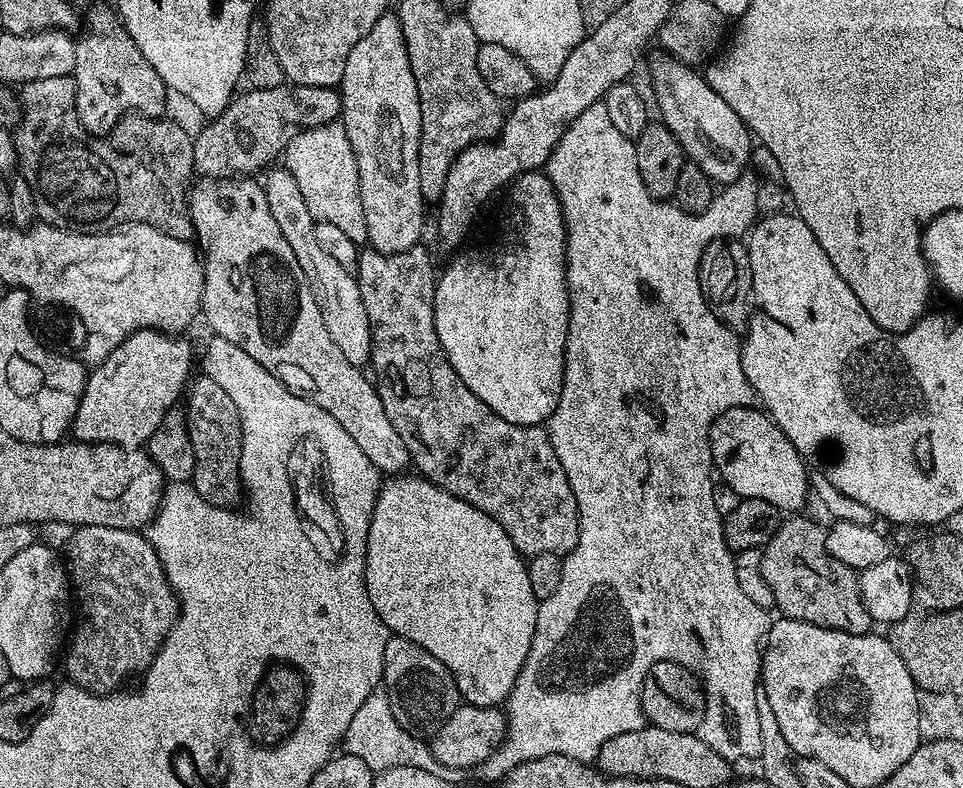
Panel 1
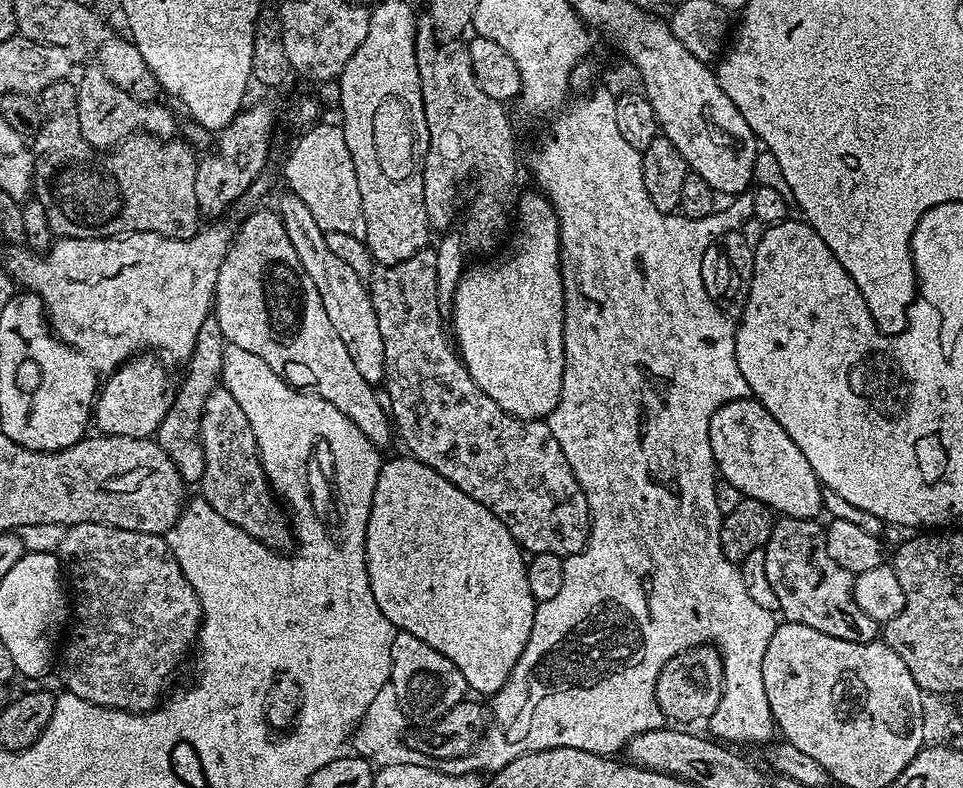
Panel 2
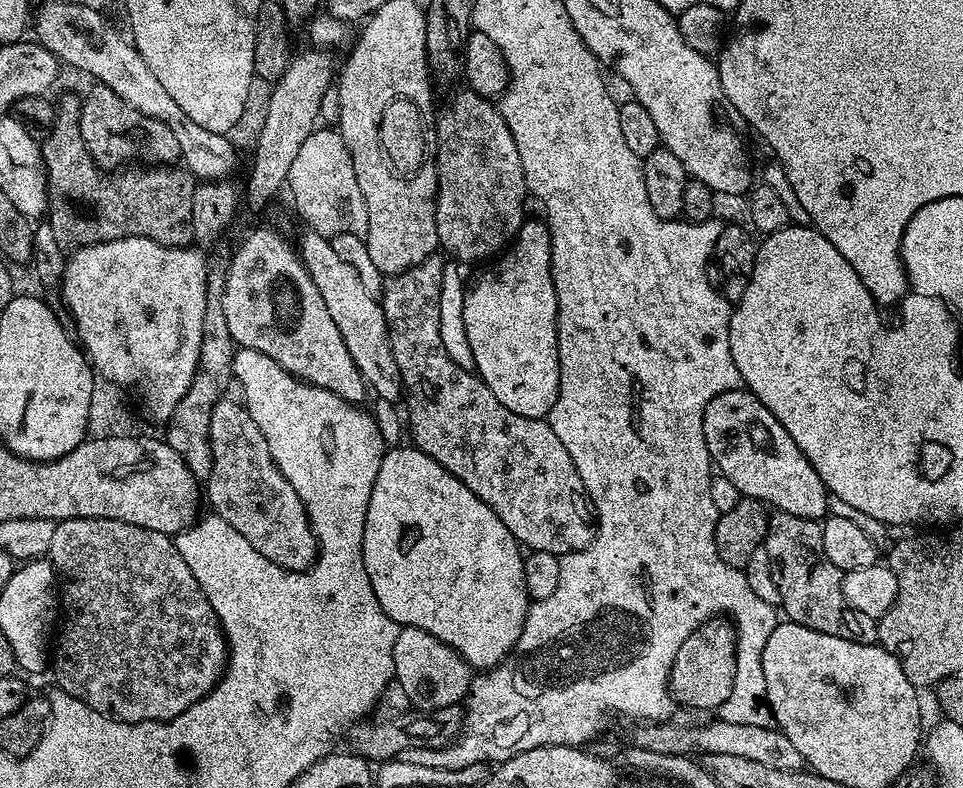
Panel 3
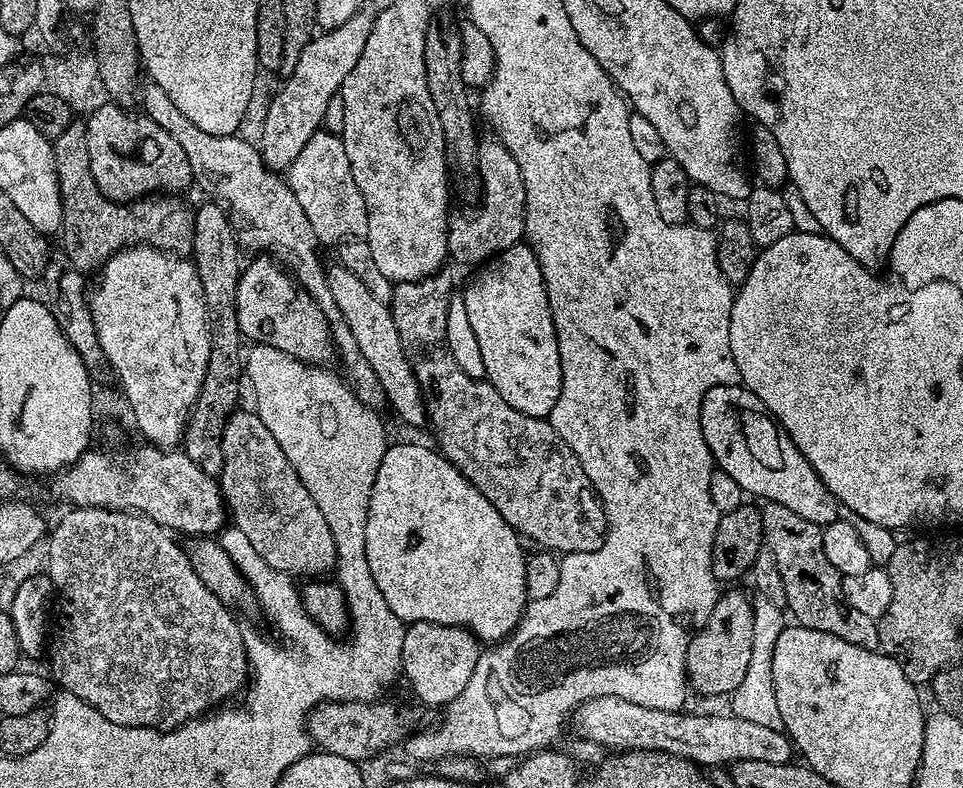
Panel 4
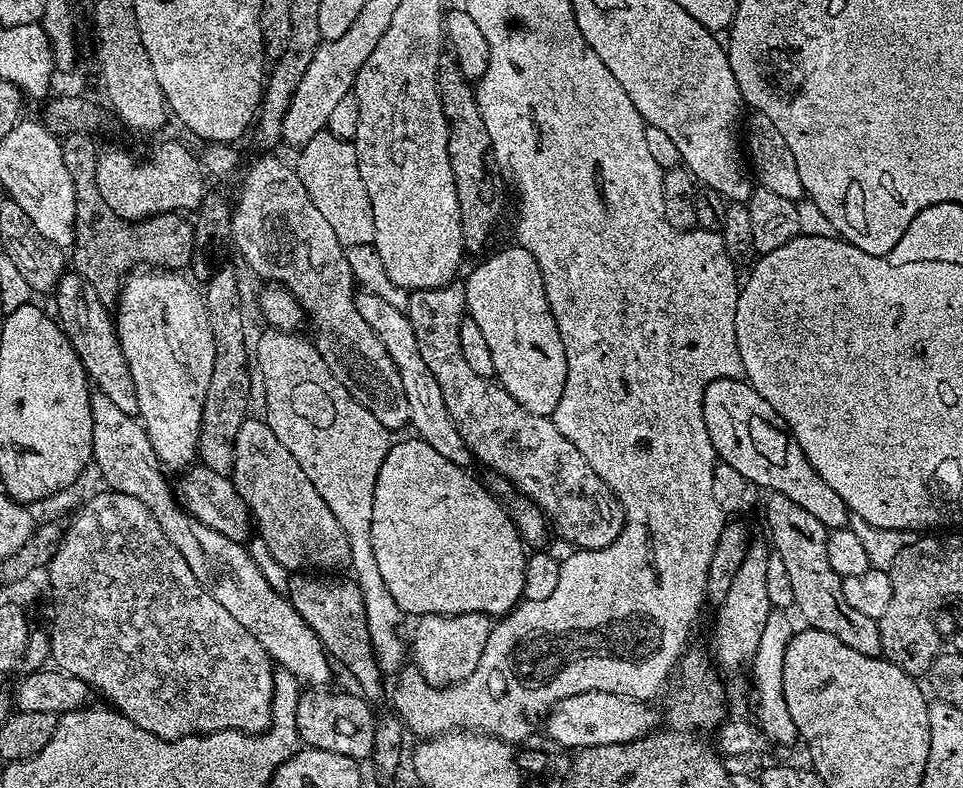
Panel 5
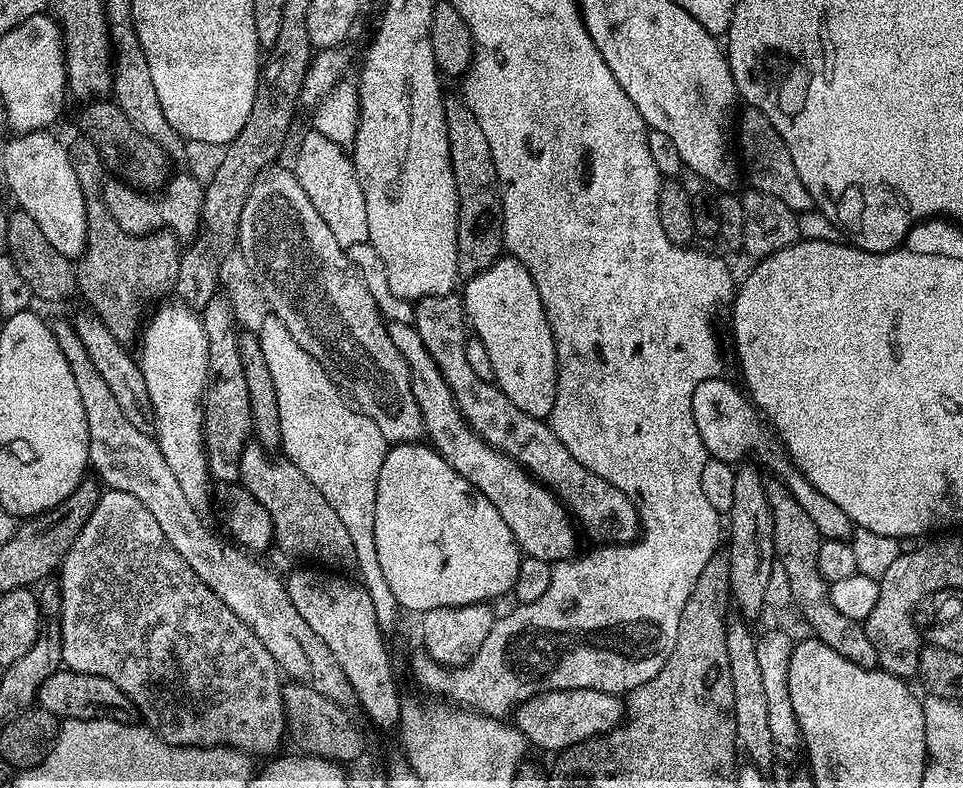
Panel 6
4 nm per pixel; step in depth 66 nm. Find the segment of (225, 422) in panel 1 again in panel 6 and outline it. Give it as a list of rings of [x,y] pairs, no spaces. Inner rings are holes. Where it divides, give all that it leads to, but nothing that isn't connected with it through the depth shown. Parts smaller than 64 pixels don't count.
[[[249,442],[239,462],[239,483],[271,514],[275,547],[292,556],[306,556],[328,568],[355,567],[354,542],[334,508],[291,460],[284,458],[282,462],[272,462],[268,456],[267,449]]]

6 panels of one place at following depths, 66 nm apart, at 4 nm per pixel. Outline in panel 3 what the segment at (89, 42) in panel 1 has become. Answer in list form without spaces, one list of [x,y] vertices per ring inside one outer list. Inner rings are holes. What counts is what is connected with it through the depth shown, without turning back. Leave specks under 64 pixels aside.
[[[97,83],[96,88],[83,97],[80,106],[80,133],[84,149],[90,158],[102,170],[116,170],[129,162],[147,162],[152,166],[168,166],[180,160],[178,138],[166,126],[166,122],[158,122],[158,118],[146,118],[146,114],[138,114],[134,106],[126,106],[114,90]]]

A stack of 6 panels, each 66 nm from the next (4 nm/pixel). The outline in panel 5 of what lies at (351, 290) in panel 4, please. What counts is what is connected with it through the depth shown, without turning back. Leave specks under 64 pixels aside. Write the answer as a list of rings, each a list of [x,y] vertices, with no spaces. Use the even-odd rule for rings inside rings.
[[[361,291],[356,296],[356,305],[358,314],[362,314],[366,326],[370,326],[370,330],[374,332],[378,342],[382,342],[382,346],[386,348],[386,354],[392,359],[398,370],[402,380],[402,390],[406,396],[410,428],[416,431],[413,433],[430,446],[434,446],[434,450],[438,450],[438,454],[442,454],[442,458],[461,466],[471,465],[473,463],[472,454],[452,424],[446,404],[442,402],[442,392],[438,390],[438,382],[434,382],[434,376],[430,374],[426,362],[422,362],[422,358],[418,354],[418,342],[414,338],[414,330],[408,321],[407,311],[389,306],[380,298],[374,298],[374,294],[366,291]]]

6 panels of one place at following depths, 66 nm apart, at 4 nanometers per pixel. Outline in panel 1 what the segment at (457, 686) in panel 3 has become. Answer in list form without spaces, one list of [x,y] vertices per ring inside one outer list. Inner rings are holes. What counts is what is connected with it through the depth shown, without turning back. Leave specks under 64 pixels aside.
[[[389,635],[384,641],[384,678],[382,685],[389,694],[390,709],[398,725],[417,738],[431,738],[454,714],[461,703],[456,679],[422,646],[401,636]]]

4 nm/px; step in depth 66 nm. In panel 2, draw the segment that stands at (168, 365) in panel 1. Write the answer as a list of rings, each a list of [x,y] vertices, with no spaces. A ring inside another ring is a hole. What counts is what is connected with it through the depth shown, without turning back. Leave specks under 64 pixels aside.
[[[137,354],[120,365],[119,369],[111,373],[108,380],[99,385],[98,395],[94,401],[94,424],[105,436],[129,436],[130,438],[152,438],[155,437],[162,418],[166,418],[166,410],[170,410],[172,396],[170,389],[173,387],[172,376],[164,369],[165,361],[152,354]]]

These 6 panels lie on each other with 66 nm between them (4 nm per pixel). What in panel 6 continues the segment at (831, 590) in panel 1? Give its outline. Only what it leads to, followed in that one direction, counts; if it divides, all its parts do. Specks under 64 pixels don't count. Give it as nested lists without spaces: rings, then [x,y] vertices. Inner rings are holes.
[[[779,479],[767,481],[768,501],[774,518],[774,546],[776,559],[790,577],[790,594],[792,604],[800,607],[806,623],[812,627],[811,635],[817,640],[826,642],[830,650],[838,650],[842,658],[850,658],[854,666],[874,668],[880,663],[878,654],[874,650],[874,642],[866,634],[863,623],[854,618],[846,618],[838,614],[834,602],[828,597],[830,587],[827,580],[822,578],[818,570],[818,550],[822,539],[820,531],[810,522],[810,514],[798,506],[789,488],[785,488]]]

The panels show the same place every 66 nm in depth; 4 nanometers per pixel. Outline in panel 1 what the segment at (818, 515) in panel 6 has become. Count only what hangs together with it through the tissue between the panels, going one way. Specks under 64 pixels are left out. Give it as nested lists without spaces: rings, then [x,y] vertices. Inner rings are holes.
[[[733,406],[726,410],[710,426],[708,441],[715,475],[723,483],[730,485],[741,498],[762,498],[762,502],[770,502],[784,514],[799,513],[808,496],[810,500],[809,465],[798,454],[798,450],[794,450],[790,438],[782,434],[782,430],[772,421],[772,417],[759,407]]]

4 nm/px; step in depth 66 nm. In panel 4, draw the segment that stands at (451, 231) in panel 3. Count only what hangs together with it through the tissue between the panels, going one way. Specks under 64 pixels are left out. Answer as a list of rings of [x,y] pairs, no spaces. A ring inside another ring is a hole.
[[[481,139],[476,149],[476,168],[478,180],[480,176],[480,205],[469,212],[453,211],[448,217],[448,255],[460,266],[483,265],[521,243],[526,236],[526,186],[522,182],[522,170],[518,170],[518,162],[514,162],[514,154],[510,154],[500,140]]]

